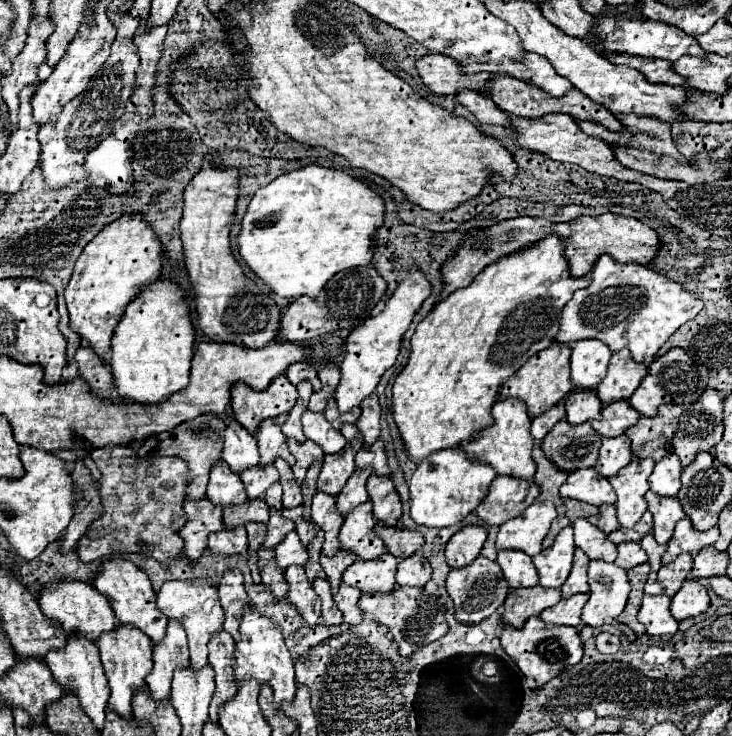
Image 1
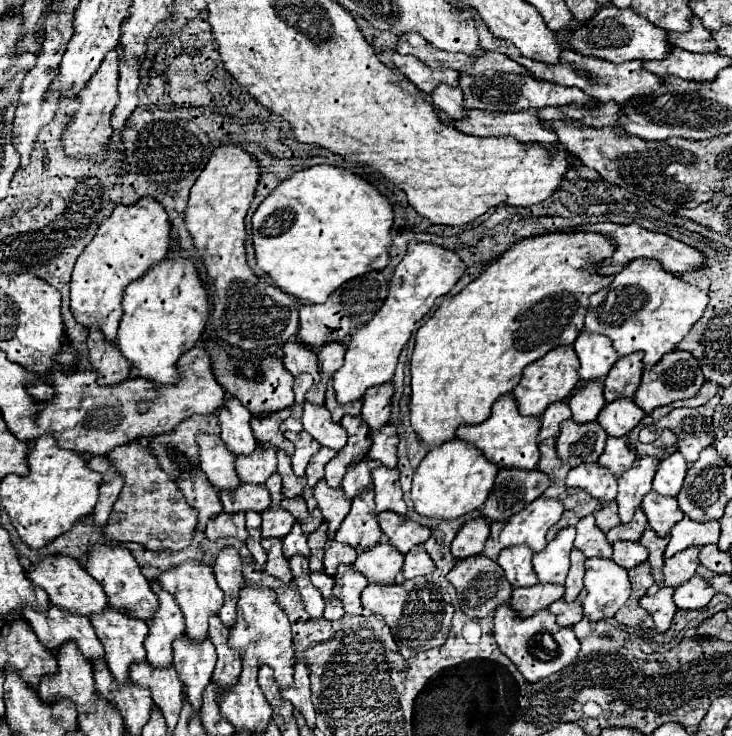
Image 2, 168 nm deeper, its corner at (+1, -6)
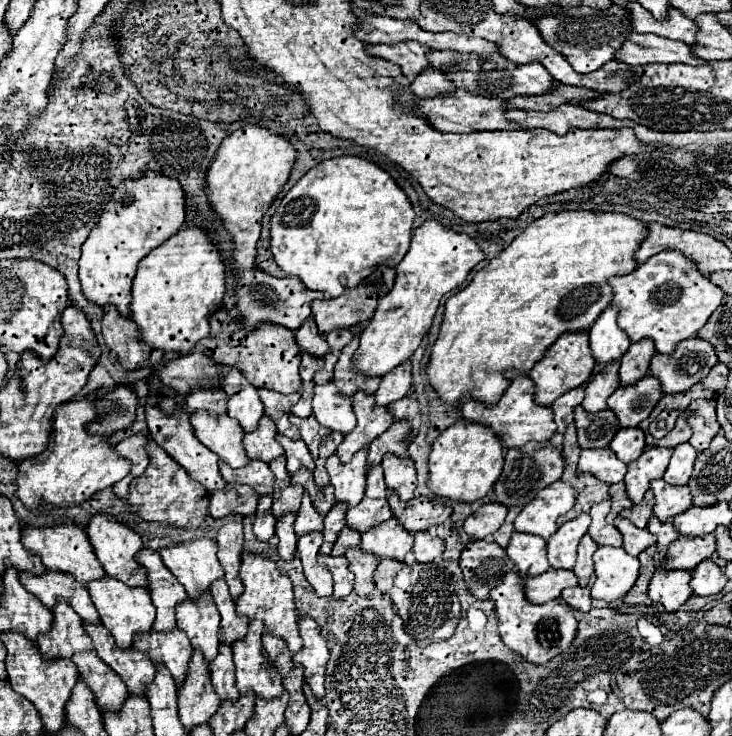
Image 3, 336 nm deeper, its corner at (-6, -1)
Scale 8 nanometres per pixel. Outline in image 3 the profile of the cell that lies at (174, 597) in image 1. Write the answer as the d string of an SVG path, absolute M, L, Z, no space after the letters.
M197 539L189 543L171 543L161 549L165 567L185 587L189 599L197 599L209 591L209 585L223 577L223 567L217 559L217 541Z

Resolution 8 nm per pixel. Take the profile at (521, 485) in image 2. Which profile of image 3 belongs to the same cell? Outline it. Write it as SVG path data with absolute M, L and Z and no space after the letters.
M555 435L553 437L553 445L545 445L545 443L527 443L519 449L509 449L505 455L505 467L503 473L499 475L499 479L495 481L495 495L497 495L497 503L505 503L507 507L511 505L527 505L529 501L533 501L537 497L537 493L541 489L545 489L547 485L555 483L561 479L561 473L565 469L563 463L563 435Z

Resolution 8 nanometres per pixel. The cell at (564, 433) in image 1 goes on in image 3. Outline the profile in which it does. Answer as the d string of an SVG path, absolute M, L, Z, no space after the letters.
M575 407L575 425L581 449L607 447L619 431L619 419L611 409L589 413L583 407Z

